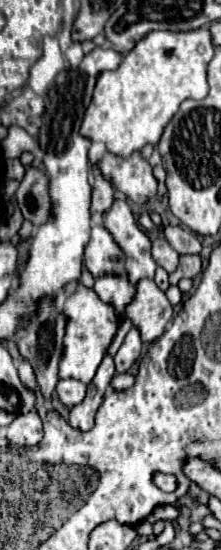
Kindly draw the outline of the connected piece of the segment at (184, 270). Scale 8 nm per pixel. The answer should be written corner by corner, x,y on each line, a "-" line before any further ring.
182,255
178,269
170,275
172,285
178,285
182,277
196,277
202,273
202,259
198,255

